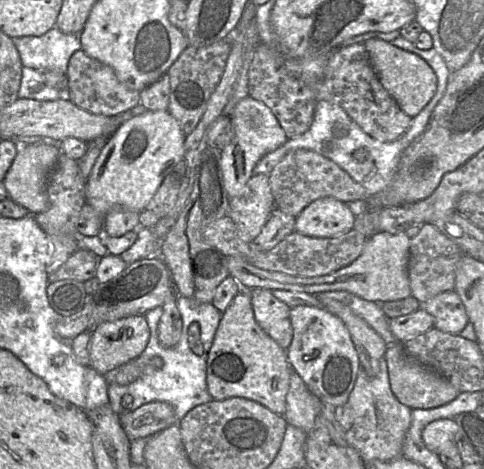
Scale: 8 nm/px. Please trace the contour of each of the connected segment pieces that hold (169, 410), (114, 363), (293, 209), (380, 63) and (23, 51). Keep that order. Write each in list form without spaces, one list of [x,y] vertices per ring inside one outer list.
[[[150,402],[135,410],[125,410],[119,415],[120,424],[132,442],[151,437],[173,424],[177,424],[173,407],[167,402]]]
[[[144,315],[102,322],[92,329],[89,367],[105,375],[139,357],[149,337],[150,329]]]
[[[308,149],[288,152],[270,172],[269,183],[275,207],[295,218],[318,198],[333,197],[344,203],[355,200],[367,201],[370,198],[364,187],[336,163]]]
[[[372,38],[367,40],[364,45],[382,86],[407,115],[412,118],[416,116],[436,93],[437,76],[433,69],[420,56],[398,48],[391,42]]]
[[[54,26],[41,36],[18,37],[13,42],[22,66],[66,73],[70,57],[81,49],[81,31],[65,34]]]

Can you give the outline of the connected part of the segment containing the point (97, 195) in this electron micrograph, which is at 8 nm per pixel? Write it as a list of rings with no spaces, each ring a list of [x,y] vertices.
[[[147,110],[143,114],[133,116],[130,119],[123,122],[108,138],[108,141],[102,148],[93,168],[92,171],[87,179],[86,183],[86,203],[94,207],[97,211],[106,215],[109,210],[120,207],[132,211],[136,211],[141,213],[143,210],[146,209],[147,204],[150,202],[156,191],[158,190],[159,186],[161,185],[162,181],[164,180],[165,176],[169,172],[172,166],[174,166],[178,161],[184,159],[184,141],[185,135],[180,129],[179,124],[174,119],[174,117],[168,111],[150,111]]]

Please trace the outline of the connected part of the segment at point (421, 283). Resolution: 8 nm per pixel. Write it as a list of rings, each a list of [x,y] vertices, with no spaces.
[[[431,223],[421,226],[419,233],[410,239],[408,276],[411,296],[421,304],[439,293],[454,290],[456,271],[464,253]]]

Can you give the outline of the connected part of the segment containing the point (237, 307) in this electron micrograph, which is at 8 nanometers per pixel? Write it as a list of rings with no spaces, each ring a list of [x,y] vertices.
[[[242,289],[222,313],[207,358],[206,384],[213,400],[242,397],[256,401],[270,411],[284,415],[292,368],[287,350],[281,348],[257,323],[254,317],[249,290]]]

